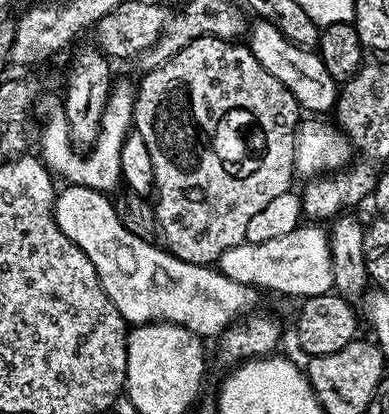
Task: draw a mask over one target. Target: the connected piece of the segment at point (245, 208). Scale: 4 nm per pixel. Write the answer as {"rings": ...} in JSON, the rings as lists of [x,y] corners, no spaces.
{"rings":[[[214,36],[195,38],[179,54],[175,54],[163,66],[144,73],[140,77],[141,85],[135,88],[133,101],[133,123],[135,130],[147,142],[147,150],[151,153],[151,166],[153,167],[153,187],[155,189],[155,220],[159,225],[159,232],[165,235],[164,247],[172,256],[177,256],[183,262],[192,264],[212,265],[223,250],[231,250],[235,246],[245,243],[247,225],[254,214],[259,214],[267,202],[279,198],[279,194],[290,191],[292,180],[295,180],[293,166],[293,142],[302,119],[302,109],[298,107],[297,100],[289,90],[272,74],[267,74],[263,66],[259,66],[259,58],[244,43],[232,40],[220,40]]]}

